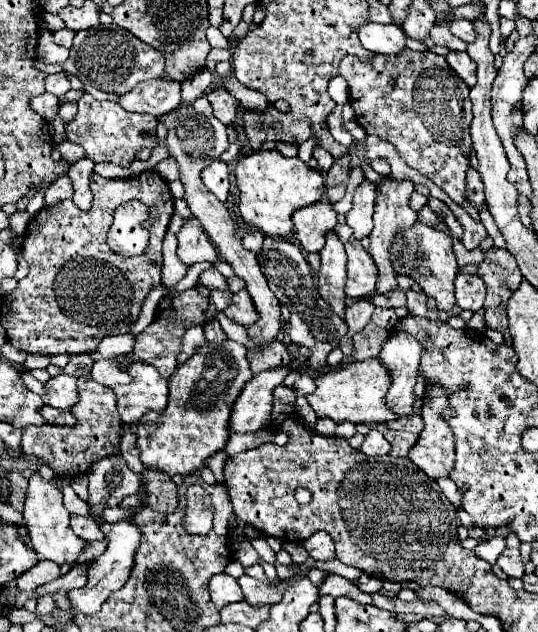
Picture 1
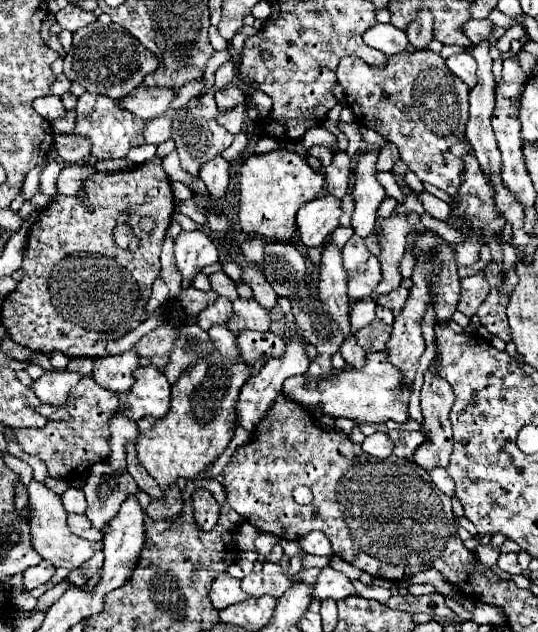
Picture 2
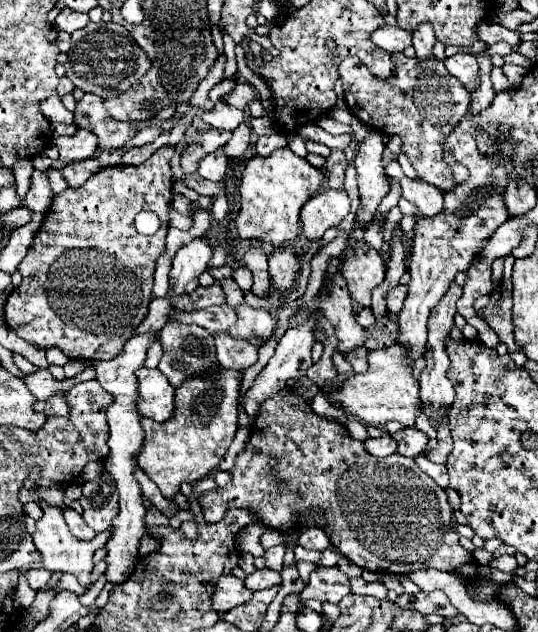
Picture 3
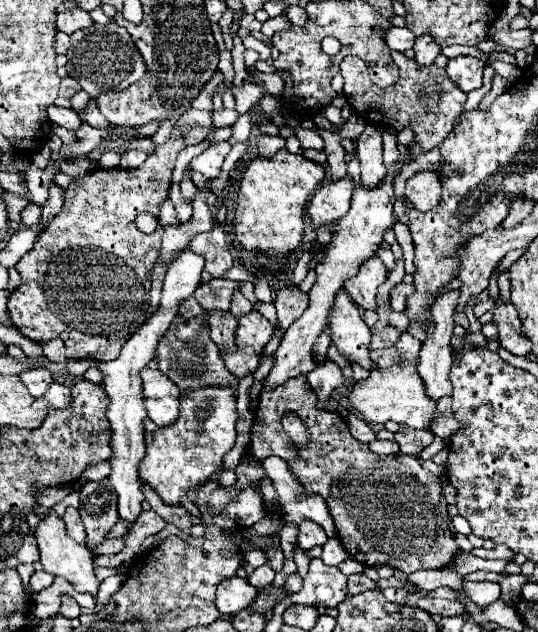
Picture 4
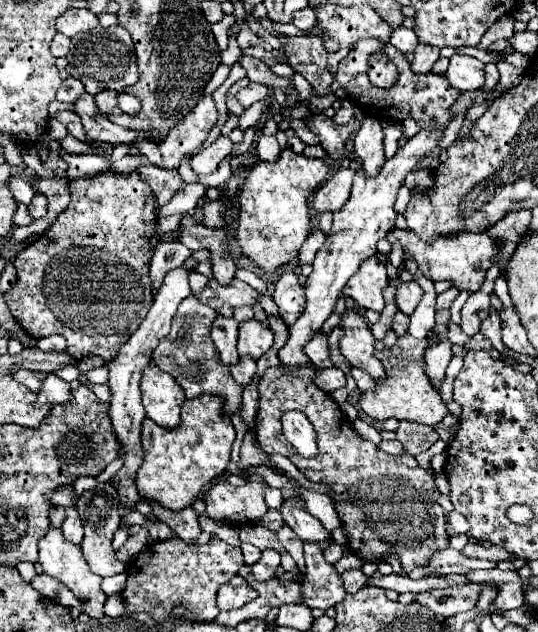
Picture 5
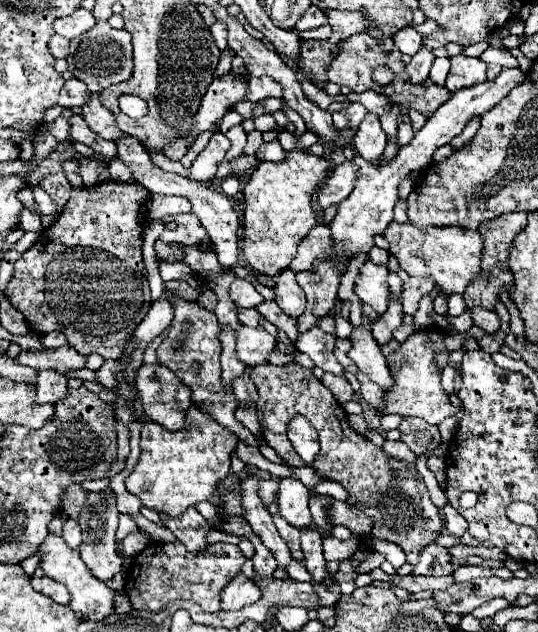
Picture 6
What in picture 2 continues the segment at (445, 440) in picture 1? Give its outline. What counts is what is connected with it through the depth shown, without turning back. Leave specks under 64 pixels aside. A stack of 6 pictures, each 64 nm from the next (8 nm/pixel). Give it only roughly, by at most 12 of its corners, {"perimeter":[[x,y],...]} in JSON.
{"perimeter":[[426,370],[414,462],[446,468],[452,454],[452,388]]}

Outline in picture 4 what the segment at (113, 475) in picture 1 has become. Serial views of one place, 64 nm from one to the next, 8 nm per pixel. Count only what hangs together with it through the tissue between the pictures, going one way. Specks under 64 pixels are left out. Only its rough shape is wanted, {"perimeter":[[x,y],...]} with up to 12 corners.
{"perimeter":[[108,478],[80,490],[88,548],[118,522],[116,490]]}

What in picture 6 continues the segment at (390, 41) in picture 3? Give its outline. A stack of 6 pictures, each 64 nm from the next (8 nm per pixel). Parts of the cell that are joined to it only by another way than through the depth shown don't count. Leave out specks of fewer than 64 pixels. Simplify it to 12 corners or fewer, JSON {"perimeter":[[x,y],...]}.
{"perimeter":[[410,26],[392,36],[402,54],[414,56],[422,46],[422,36]]}

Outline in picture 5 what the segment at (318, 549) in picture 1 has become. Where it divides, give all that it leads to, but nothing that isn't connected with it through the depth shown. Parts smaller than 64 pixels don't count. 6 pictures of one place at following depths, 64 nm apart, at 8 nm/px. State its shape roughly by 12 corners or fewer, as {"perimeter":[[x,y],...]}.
{"perimeter":[[298,498],[280,508],[302,542],[324,542],[330,532]]}

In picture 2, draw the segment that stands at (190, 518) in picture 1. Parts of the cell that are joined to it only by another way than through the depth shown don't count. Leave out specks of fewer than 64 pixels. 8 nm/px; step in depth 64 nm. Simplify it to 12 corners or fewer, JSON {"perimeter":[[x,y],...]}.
{"perimeter":[[200,488],[192,494],[194,522],[204,532],[218,522],[218,502]]}

